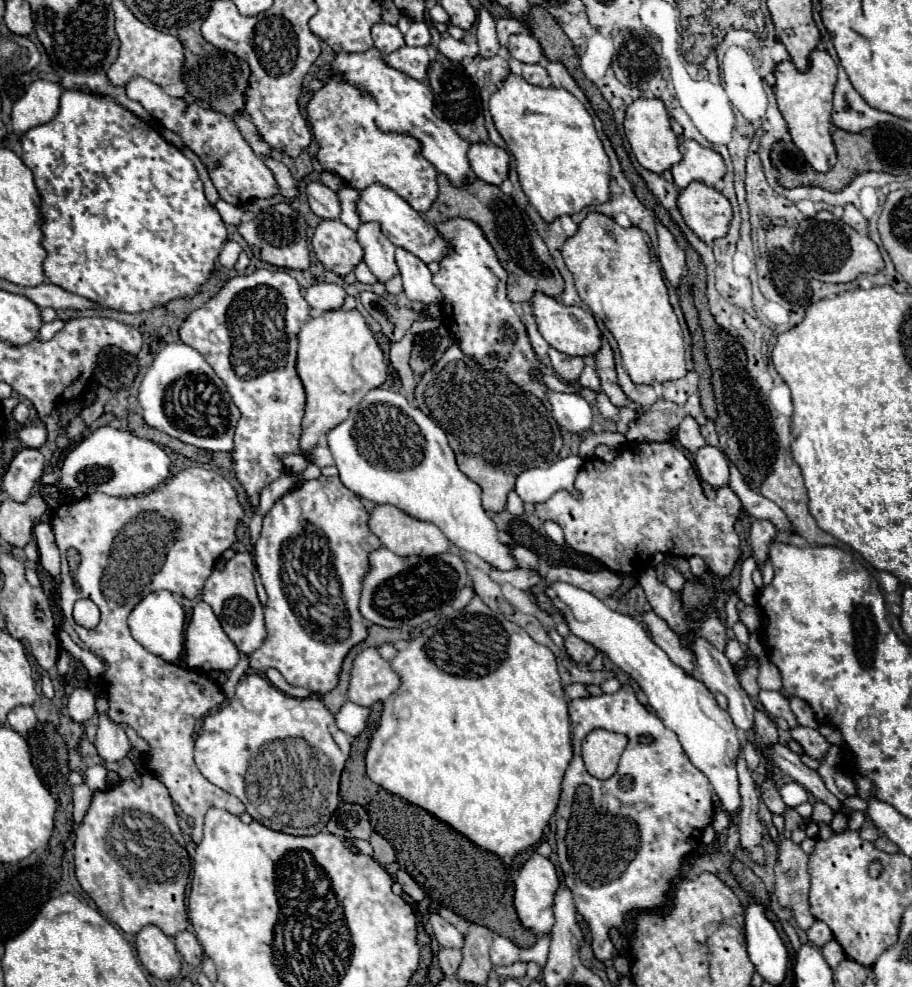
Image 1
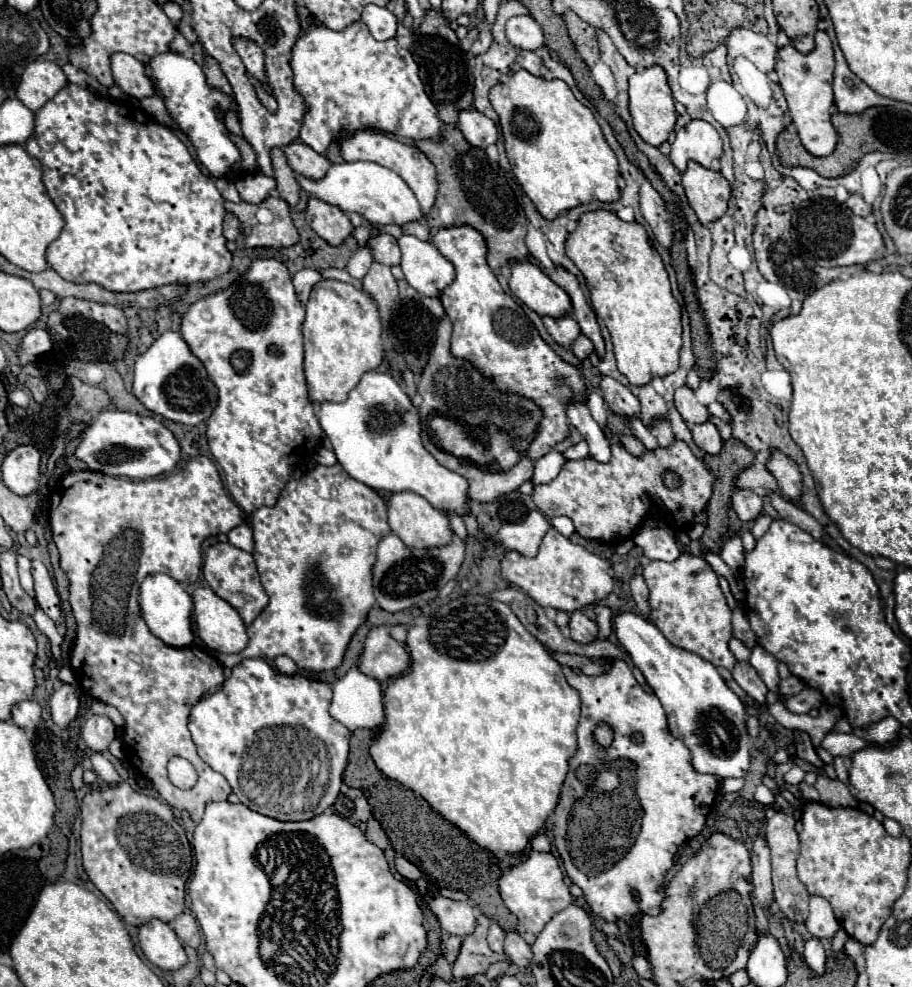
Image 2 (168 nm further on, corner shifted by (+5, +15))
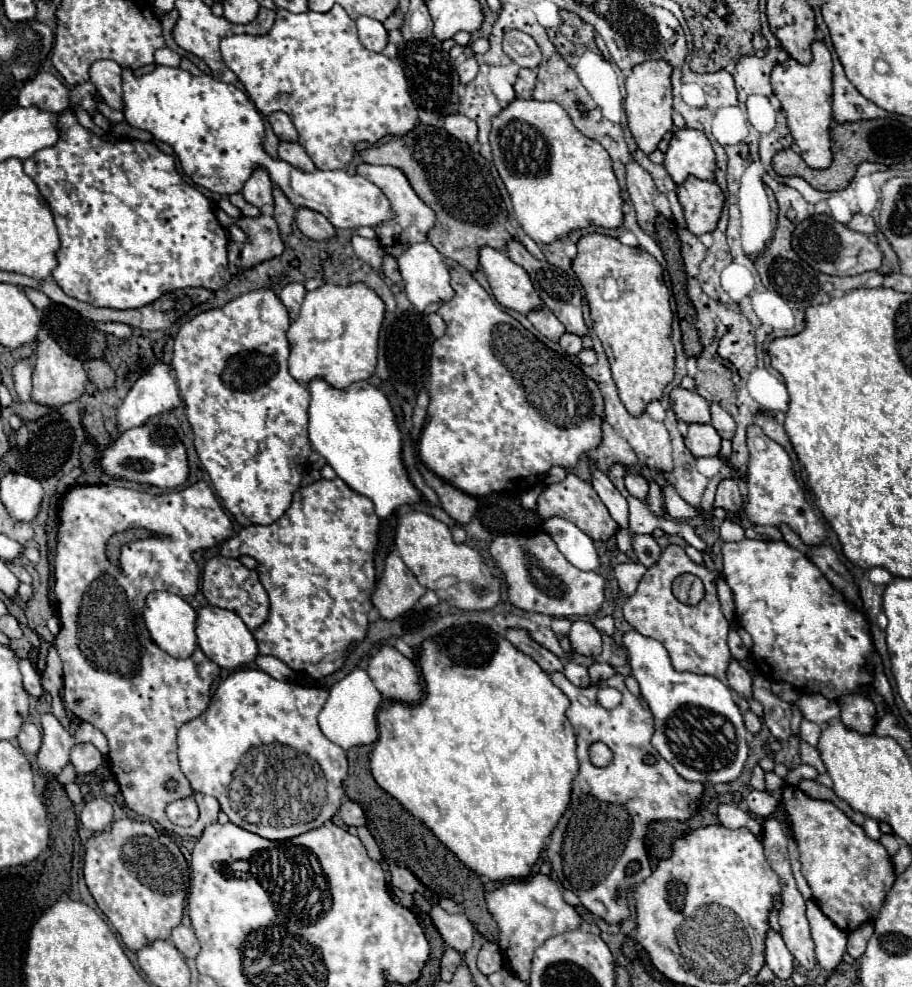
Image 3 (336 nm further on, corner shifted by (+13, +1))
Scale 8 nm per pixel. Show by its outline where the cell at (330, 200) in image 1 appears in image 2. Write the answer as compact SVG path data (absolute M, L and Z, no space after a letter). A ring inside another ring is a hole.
M297 141L289 143L287 147L283 147L283 151L285 151L289 167L295 173L299 173L299 175L303 175L303 177L307 177L311 181L323 179L325 173L329 171L329 167L331 167L331 163L323 155L315 153L305 143L297 143Z

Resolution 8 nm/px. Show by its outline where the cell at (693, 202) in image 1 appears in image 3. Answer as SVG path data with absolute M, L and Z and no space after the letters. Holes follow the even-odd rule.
M689 175L687 181L679 185L677 197L685 211L687 229L693 235L711 233L717 227L723 207L723 191L715 181L701 181Z

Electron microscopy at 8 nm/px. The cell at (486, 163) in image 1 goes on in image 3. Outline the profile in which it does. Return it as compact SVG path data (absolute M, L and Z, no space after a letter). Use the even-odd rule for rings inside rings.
M455 113L455 115L447 115L445 119L445 129L455 135L457 139L463 139L465 143L475 143L477 139L477 127L475 127L475 121L467 119L465 115L461 113Z

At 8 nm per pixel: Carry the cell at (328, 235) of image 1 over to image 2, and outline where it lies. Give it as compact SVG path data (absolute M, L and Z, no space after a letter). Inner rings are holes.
M317 197L309 199L305 215L311 229L333 247L339 247L353 233L349 217L339 207L329 205Z

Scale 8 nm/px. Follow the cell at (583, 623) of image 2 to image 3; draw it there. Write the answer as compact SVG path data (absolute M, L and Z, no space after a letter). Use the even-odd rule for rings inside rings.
M583 619L573 621L569 641L571 641L571 647L575 653L589 655L589 657L597 657L601 653L601 645L603 645L601 633L595 629L595 625L591 621L583 621Z

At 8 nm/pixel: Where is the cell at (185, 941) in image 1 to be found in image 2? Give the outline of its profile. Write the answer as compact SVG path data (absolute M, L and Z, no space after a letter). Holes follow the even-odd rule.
M181 913L171 923L171 927L185 945L189 945L189 947L199 947L201 945L201 931L199 931L199 925L197 925L197 921L191 913Z

